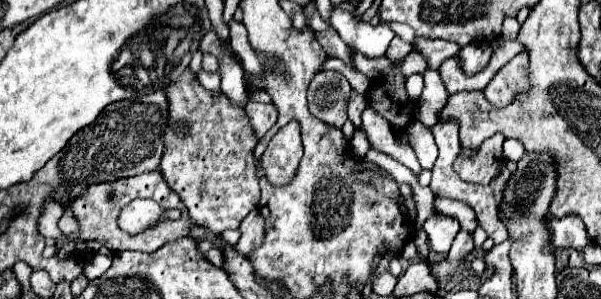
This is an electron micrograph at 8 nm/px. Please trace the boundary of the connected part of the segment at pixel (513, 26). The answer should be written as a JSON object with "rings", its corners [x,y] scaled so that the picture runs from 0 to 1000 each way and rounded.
{"rings":[[[859,57],[842,60],[837,74],[834,127],[840,134],[857,130],[865,94],[867,80],[860,70]]]}

